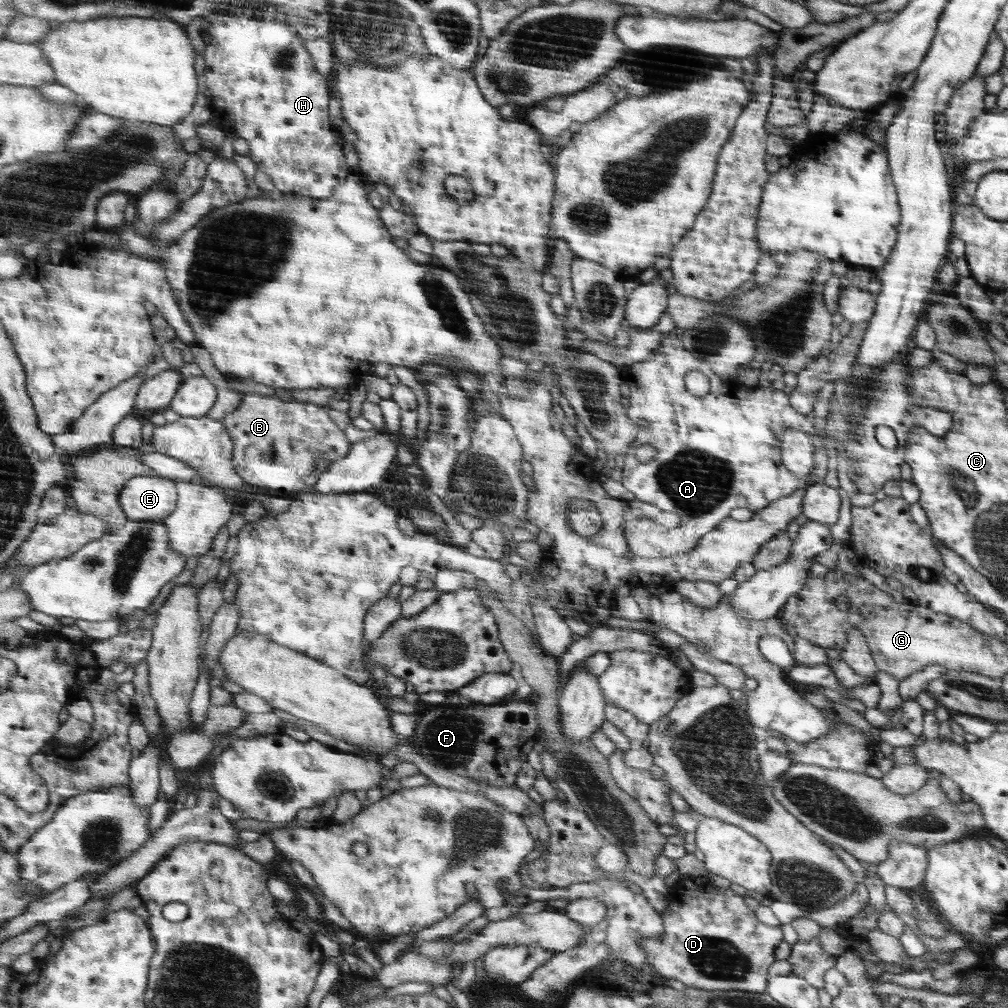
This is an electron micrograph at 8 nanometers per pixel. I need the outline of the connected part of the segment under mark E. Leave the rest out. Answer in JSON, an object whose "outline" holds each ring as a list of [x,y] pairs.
{"outline":[[[157,476],[132,478],[122,491],[121,501],[129,520],[166,521],[177,509],[176,480]]]}

